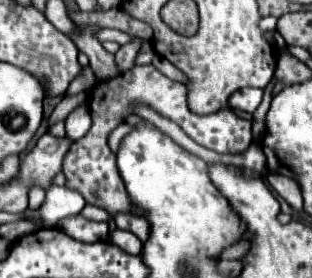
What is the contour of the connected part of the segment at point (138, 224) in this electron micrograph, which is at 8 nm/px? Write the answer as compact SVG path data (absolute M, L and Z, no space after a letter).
M120 212L120 214L114 216L114 222L120 230L128 230L128 232L136 234L142 242L148 236L148 224L146 224L144 216L136 216L136 214L130 214L130 212Z

